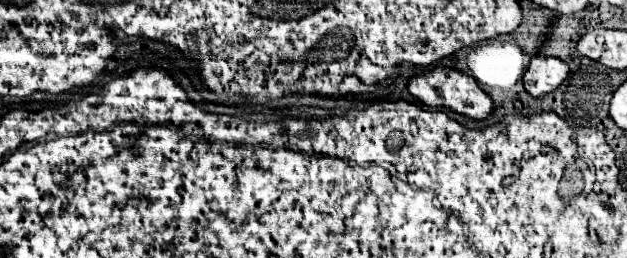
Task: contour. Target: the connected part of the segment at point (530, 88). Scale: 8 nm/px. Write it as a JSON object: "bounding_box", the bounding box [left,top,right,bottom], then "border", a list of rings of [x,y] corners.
{"bounding_box":[524,56,568,96],"border":[[[532,56],[524,74],[524,88],[532,96],[548,94],[566,80],[568,72],[568,64],[556,56]]]}

